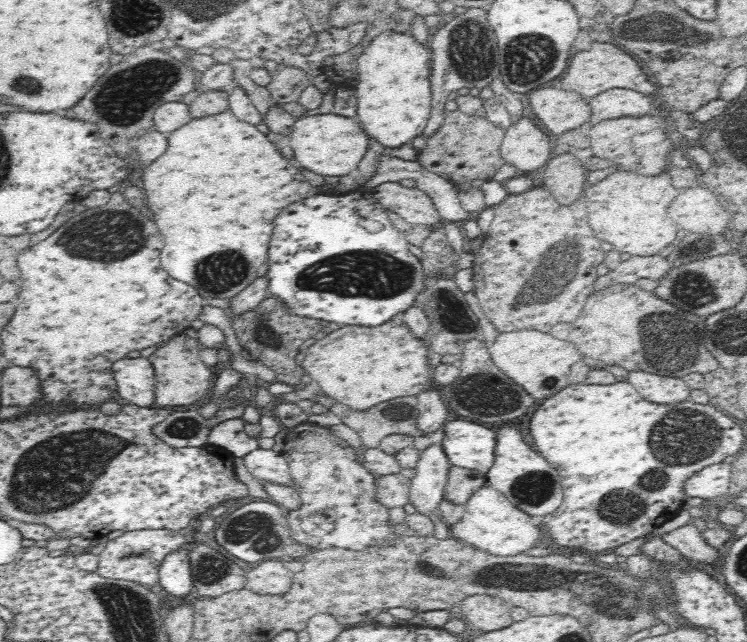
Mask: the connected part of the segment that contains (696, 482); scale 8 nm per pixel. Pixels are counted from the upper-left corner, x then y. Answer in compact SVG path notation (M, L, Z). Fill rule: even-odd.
M728 463L711 464L684 482L684 494L690 498L713 501L717 496L726 496L730 479L731 466Z

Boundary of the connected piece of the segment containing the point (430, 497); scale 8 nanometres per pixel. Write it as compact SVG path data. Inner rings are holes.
M431 444L421 451L418 466L414 469L416 473L411 476L410 503L417 512L426 516L430 516L430 514L436 512L439 504L444 499L444 490L450 467L451 464L441 445Z

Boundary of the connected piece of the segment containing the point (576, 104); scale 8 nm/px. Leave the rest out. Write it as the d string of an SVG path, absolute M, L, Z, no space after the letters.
M556 87L537 88L528 92L530 112L555 138L562 133L582 126L590 118L590 106L574 91L566 91Z

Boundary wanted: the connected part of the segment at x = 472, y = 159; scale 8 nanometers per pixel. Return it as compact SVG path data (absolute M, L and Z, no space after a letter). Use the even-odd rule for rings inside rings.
M460 110L444 112L444 120L436 133L427 138L427 146L419 151L417 160L429 171L453 184L476 179L492 180L495 172L506 163L500 147L505 129L496 127L487 117L468 116Z

